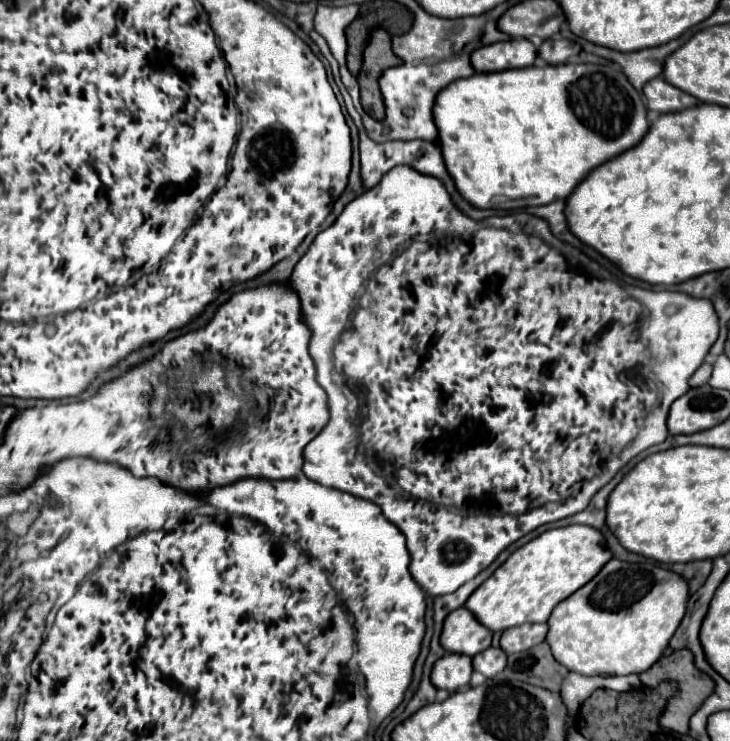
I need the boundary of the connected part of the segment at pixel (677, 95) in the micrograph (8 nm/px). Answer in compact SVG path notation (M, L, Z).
M655 77L643 87L643 93L647 97L647 109L655 113L671 113L671 111L683 111L697 105L697 99L683 93L681 89L669 85L663 81L663 77Z

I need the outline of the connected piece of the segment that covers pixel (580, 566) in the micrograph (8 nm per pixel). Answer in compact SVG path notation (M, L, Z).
M569 525L559 529L549 529L541 533L539 537L531 539L523 547L519 547L509 559L487 579L483 581L473 595L467 599L465 607L491 631L505 631L523 623L545 623L555 609L557 603L561 603L565 597L575 593L579 587L583 587L587 581L595 577L595 573L611 559L611 551L607 549L605 537L587 525Z

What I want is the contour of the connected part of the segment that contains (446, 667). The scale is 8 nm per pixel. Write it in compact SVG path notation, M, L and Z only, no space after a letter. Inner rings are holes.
M451 653L451 655L441 657L435 663L433 673L431 673L431 683L437 689L447 689L447 691L453 693L453 691L469 685L471 673L473 673L471 657Z

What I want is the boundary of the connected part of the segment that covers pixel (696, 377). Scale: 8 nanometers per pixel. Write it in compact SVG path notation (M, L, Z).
M707 359L707 361L705 361L705 363L691 375L689 385L691 385L691 387L699 387L699 385L707 383L709 377L711 377L711 359Z

